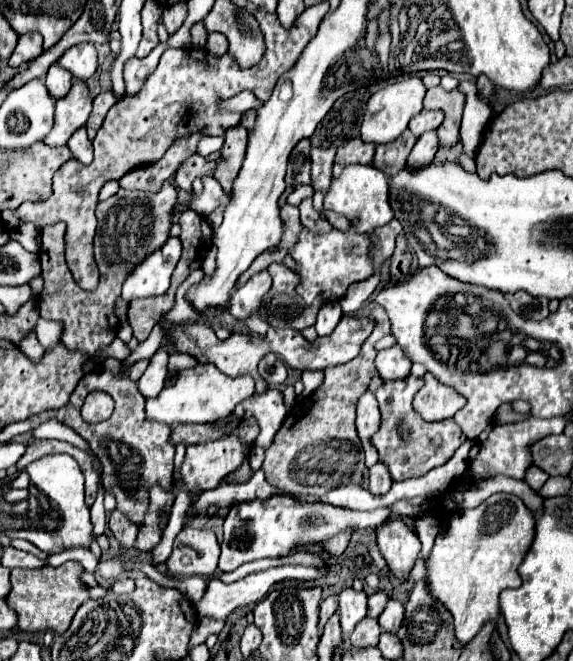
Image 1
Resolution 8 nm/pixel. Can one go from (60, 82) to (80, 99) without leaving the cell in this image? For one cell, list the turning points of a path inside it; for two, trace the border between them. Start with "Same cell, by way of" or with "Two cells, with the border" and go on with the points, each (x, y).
Two cells, with the border (55, 101), (57, 101), (57, 99), (64, 98), (64, 96), (68, 94), (70, 88), (73, 86), (74, 80)

